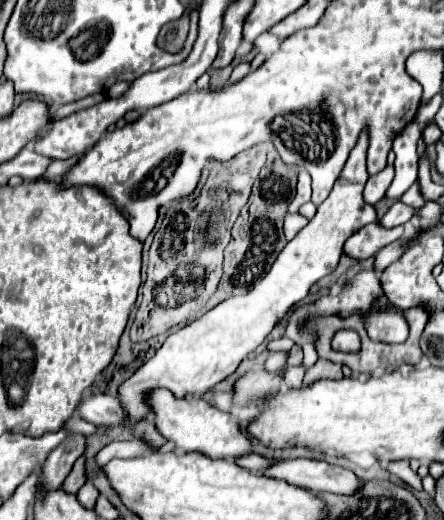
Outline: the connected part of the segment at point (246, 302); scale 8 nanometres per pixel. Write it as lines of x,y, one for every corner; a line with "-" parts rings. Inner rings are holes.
361,134
361,140
351,150
349,160
337,178
327,200
317,208
315,218
283,248
275,264
263,280
259,280
247,294
233,296
229,302
221,302
211,308
201,318
193,320
185,328
173,332
157,354
147,360
121,388
119,400
129,416
129,420
145,418
151,408
147,406
147,392
153,388
167,388
175,396
193,396
205,394
217,382
225,380
237,370
237,366
271,334
271,330
291,312
311,290
315,282
331,274
337,268
337,262
343,254
345,240
359,230
361,226
375,222
379,224
377,212
371,204
363,200
363,188
369,178
365,168
367,156
367,134
-
229,304
229,308
227,308
-
235,318
239,318
235,322

